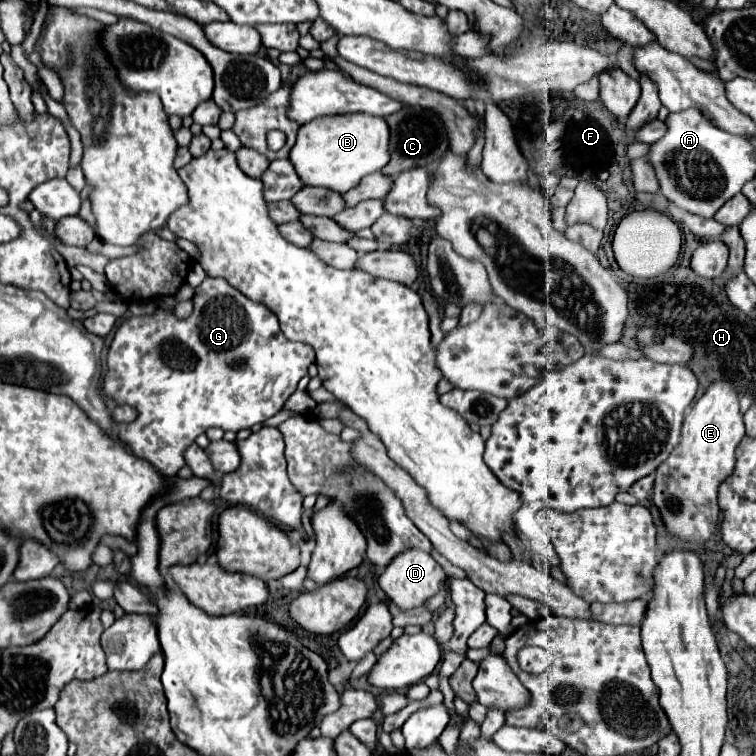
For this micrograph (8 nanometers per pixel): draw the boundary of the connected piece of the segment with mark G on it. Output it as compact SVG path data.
M205 277L205 281L195 287L193 315L189 319L179 321L175 315L157 309L151 317L129 317L121 323L107 353L103 393L117 405L131 405L137 409L137 419L133 423L119 425L119 439L125 447L137 457L147 459L165 477L175 477L185 465L183 451L197 435L205 433L209 427L237 433L273 417L295 393L297 383L307 375L313 361L313 347L285 339L277 317L265 305L247 299L225 279Z

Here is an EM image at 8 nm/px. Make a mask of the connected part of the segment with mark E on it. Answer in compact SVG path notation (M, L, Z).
M711 383L685 415L679 445L657 469L653 503L671 535L689 543L705 543L713 535L721 513L717 505L717 489L721 481L731 475L735 449L743 437L745 423L739 409L737 389L733 383Z

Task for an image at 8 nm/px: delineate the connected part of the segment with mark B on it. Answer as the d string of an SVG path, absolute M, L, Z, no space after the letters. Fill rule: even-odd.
M369 113L329 115L317 117L299 127L297 143L293 145L289 159L303 185L347 193L365 175L381 171L389 163L387 143L389 127L383 117L373 117Z

